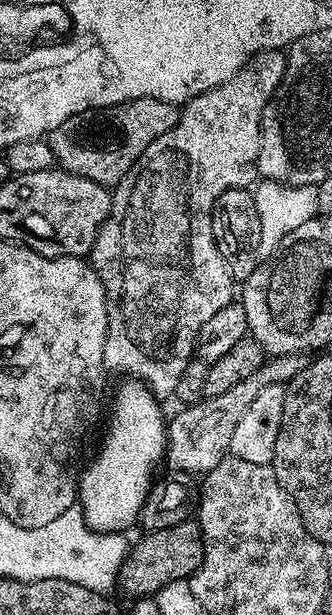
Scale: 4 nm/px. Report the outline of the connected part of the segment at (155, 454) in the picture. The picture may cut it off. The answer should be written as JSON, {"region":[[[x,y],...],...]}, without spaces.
{"region":[[[125,381],[113,399],[113,420],[109,423],[109,432],[105,435],[105,444],[101,452],[89,463],[89,468],[79,475],[79,506],[87,525],[93,531],[128,532],[132,523],[141,518],[141,510],[149,489],[155,482],[153,474],[157,466],[165,459],[165,441],[167,438],[167,415],[161,412],[158,396],[154,395],[140,381]]]}

